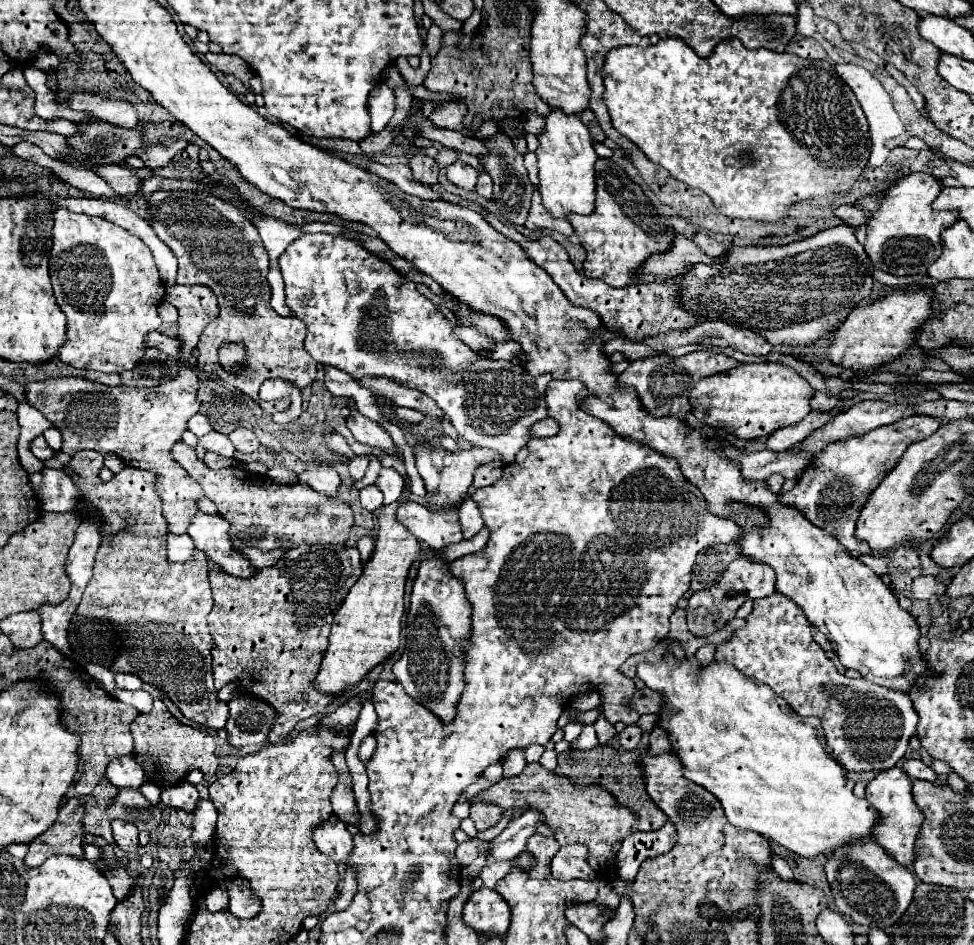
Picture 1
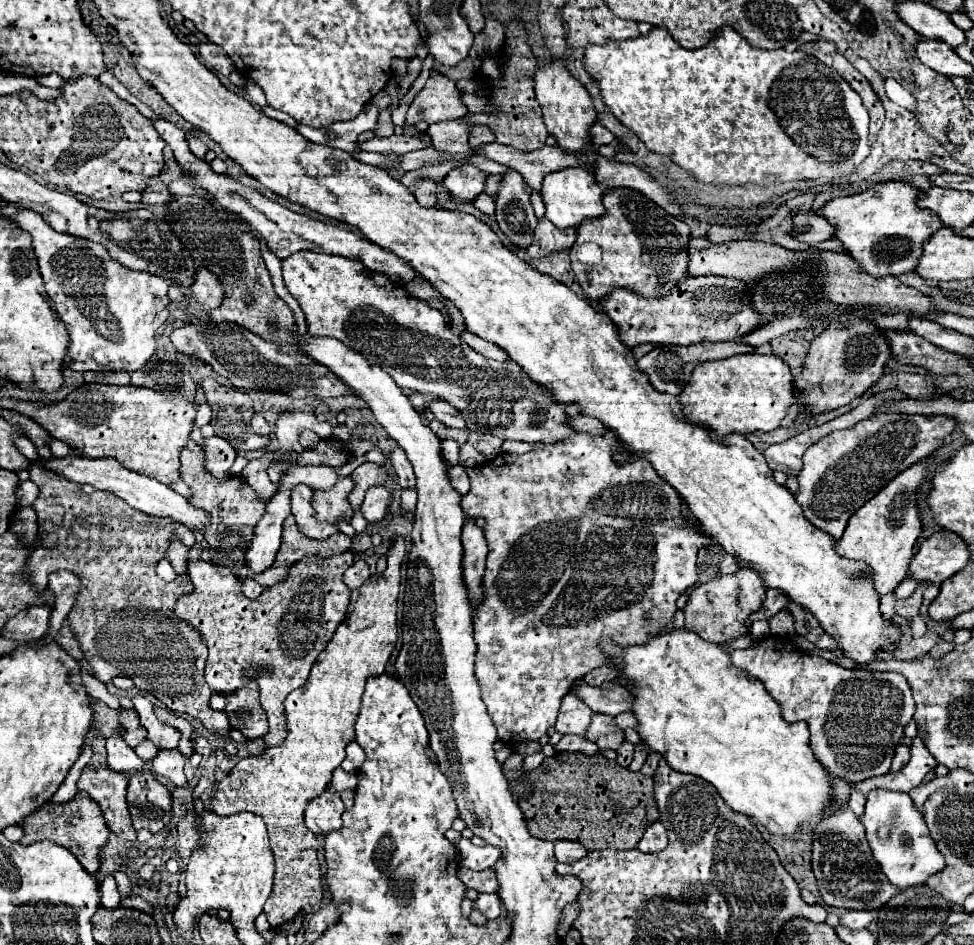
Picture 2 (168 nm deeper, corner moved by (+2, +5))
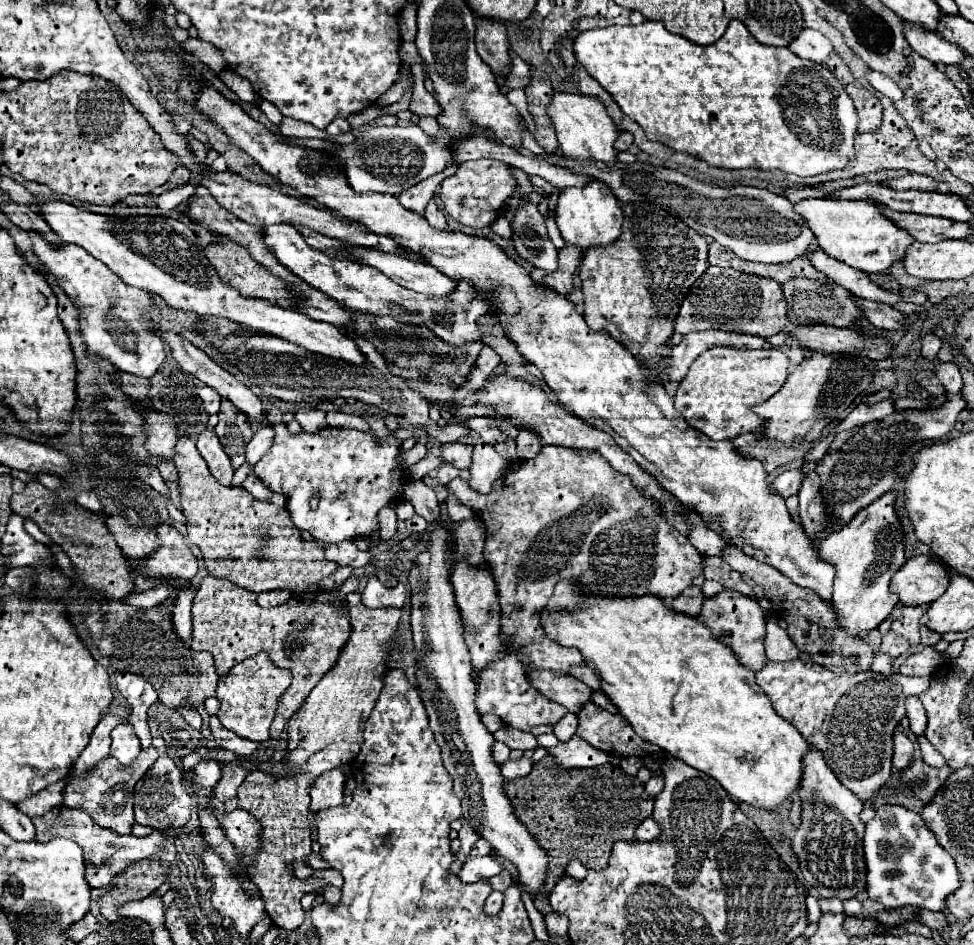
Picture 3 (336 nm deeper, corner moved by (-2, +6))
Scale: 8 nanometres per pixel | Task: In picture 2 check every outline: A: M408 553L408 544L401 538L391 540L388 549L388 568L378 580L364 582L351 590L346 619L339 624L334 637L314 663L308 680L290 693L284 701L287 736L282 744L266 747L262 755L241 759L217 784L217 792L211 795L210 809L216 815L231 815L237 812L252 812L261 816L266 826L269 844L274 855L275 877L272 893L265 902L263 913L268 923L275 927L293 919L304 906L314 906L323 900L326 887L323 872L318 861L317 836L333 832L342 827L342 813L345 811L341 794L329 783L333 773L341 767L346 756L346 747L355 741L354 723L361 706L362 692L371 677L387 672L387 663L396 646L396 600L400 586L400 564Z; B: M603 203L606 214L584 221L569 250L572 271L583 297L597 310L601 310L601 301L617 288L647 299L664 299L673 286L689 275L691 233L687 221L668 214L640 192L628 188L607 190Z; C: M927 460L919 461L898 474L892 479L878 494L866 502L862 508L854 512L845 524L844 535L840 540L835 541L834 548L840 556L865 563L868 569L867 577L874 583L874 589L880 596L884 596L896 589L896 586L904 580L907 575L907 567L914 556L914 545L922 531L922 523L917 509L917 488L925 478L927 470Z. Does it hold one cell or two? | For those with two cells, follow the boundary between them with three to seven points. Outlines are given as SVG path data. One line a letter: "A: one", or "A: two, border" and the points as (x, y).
A: two, border (328, 785), (307, 803), (303, 811), (302, 819), (305, 825), (316, 836)
B: one
C: one

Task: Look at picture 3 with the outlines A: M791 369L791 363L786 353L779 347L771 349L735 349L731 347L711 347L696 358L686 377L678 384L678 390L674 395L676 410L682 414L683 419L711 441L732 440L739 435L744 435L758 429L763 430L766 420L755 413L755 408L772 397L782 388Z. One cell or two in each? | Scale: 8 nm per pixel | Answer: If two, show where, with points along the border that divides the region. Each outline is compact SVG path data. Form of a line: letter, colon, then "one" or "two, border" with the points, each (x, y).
A: one

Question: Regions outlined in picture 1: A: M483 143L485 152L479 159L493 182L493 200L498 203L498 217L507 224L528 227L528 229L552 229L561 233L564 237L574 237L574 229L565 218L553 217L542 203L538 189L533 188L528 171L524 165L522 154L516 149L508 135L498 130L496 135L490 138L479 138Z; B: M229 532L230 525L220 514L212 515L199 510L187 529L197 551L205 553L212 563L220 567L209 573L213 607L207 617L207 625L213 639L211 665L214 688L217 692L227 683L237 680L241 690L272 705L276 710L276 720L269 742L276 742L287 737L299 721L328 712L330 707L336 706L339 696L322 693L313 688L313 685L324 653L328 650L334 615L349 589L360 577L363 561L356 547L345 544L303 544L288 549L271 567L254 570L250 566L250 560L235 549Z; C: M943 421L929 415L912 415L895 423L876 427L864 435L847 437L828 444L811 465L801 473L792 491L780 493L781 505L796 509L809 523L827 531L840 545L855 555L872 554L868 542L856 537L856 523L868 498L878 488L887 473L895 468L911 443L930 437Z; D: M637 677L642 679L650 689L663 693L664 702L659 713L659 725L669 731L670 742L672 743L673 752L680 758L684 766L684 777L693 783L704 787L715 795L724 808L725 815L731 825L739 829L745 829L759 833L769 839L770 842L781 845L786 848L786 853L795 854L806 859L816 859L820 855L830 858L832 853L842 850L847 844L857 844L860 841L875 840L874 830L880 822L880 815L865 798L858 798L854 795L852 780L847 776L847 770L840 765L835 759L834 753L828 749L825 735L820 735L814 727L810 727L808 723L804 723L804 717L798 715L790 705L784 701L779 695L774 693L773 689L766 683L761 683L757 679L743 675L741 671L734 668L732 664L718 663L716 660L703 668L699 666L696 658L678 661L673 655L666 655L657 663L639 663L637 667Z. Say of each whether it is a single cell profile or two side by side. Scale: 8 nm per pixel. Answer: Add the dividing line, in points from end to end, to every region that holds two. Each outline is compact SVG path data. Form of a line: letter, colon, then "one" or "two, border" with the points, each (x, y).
A: two, border (533, 188), (530, 206), (525, 224)
B: two, border (220, 569), (240, 578), (246, 578), (255, 570)
C: one
D: one

